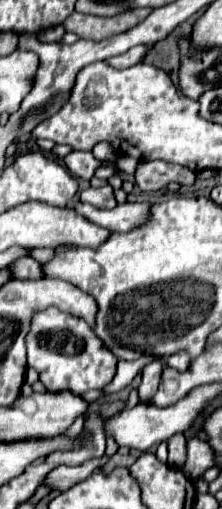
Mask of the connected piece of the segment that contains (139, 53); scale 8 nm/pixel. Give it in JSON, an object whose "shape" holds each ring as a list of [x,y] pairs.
{"shape":[[[138,45],[130,51],[126,51],[124,55],[118,55],[118,57],[112,57],[108,59],[108,65],[112,65],[114,69],[126,69],[126,67],[132,67],[136,63],[142,63],[142,59],[146,57],[146,53],[150,51],[152,47],[150,45]]]}

